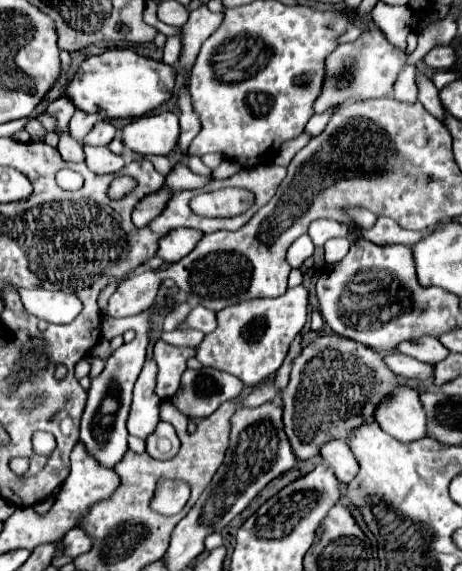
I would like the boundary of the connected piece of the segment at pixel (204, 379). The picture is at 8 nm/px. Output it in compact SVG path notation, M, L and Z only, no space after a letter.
M201 367L197 371L187 369L171 403L189 419L203 419L209 417L221 403L239 397L243 387L241 379L213 367Z

